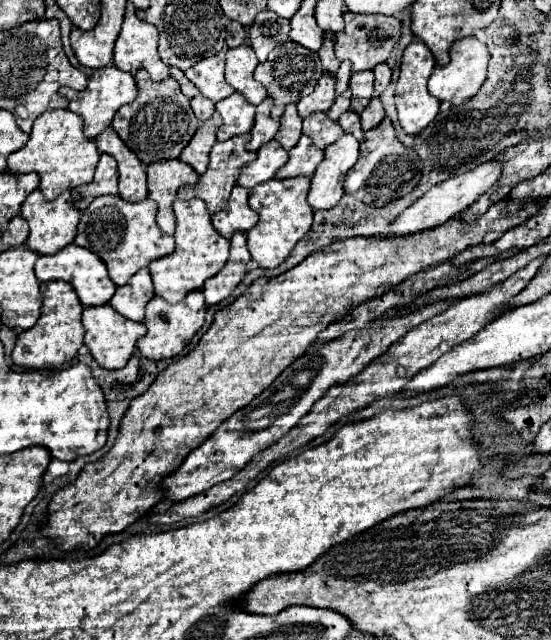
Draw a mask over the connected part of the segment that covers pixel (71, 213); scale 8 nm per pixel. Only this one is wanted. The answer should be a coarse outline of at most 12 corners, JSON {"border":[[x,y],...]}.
{"border":[[35,190],[21,216],[31,234],[25,244],[57,254],[75,240],[81,212],[71,192],[49,202]]}

